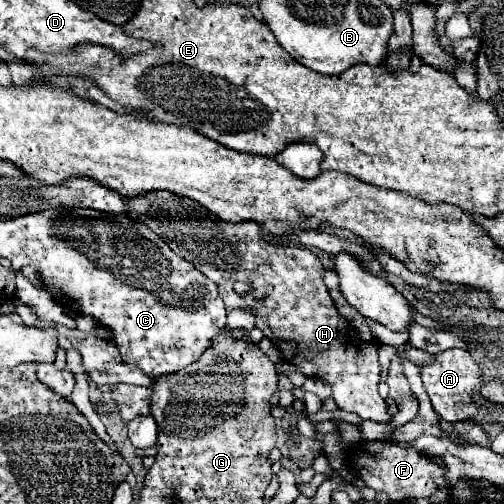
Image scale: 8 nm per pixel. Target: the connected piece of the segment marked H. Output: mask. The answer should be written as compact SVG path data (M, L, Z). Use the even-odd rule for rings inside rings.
M144 192L144 196L132 196L132 200L124 200L128 206L128 216L134 220L144 220L150 224L150 230L158 234L178 256L192 262L200 272L204 272L214 284L218 284L218 292L226 304L226 310L234 308L250 308L258 316L256 328L270 338L278 350L284 354L284 360L298 366L300 372L312 378L320 378L332 386L332 398L336 400L340 410L356 412L364 420L386 422L388 404L378 394L380 382L380 362L378 362L378 344L374 340L366 342L358 336L358 330L344 318L334 306L323 281L324 266L318 256L302 246L284 246L264 238L256 222L226 222L216 218L204 206L194 200L170 194L170 192ZM234 282L252 282L252 290L244 296L238 296L234 290Z

